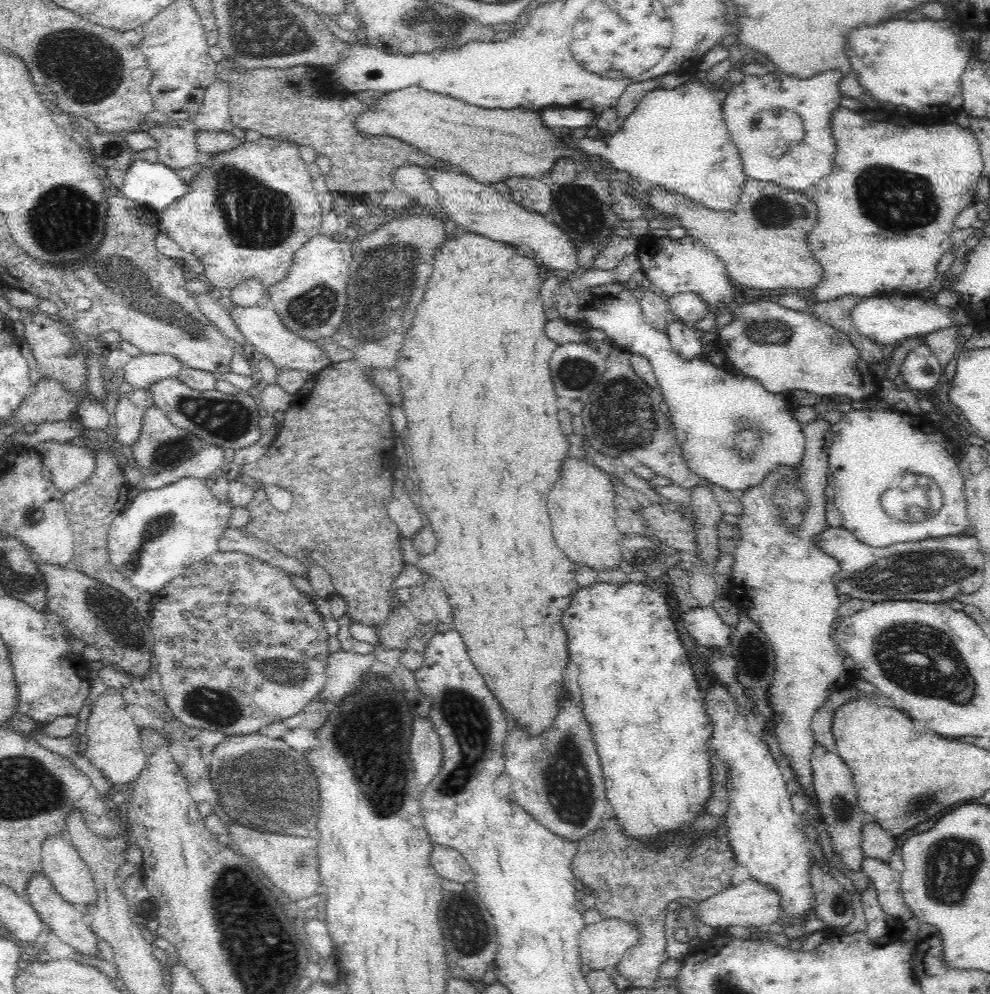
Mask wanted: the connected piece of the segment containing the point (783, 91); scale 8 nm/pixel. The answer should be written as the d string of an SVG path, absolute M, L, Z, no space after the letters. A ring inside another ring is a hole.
M832 70L830 71L824 71L823 73L818 74L812 74L811 77L806 79L796 79L793 75L787 75L782 72L780 73L768 73L768 76L746 76L744 80L742 80L742 83L736 84L733 86L730 90L727 91L727 95L724 97L724 102L722 105L722 114L724 114L723 119L725 120L725 123L728 126L728 130L730 130L730 136L734 142L736 142L736 149L739 150L740 158L742 159L742 166L743 171L746 176L750 179L756 179L761 180L764 182L773 182L774 184L777 184L778 186L790 189L796 192L804 192L804 190L808 190L810 188L810 193L812 191L812 186L816 184L820 180L820 178L824 178L824 176L828 176L828 172L832 172L832 168L834 168L834 154L836 154L836 148L834 148L834 138L832 138L832 130L830 130L830 116L832 116L832 111L834 108L838 108L840 106L840 99L842 96L840 96L840 87L838 84L840 83L840 80L842 79L842 73L839 70ZM760 112L760 116L764 118L764 122L762 124L758 124L756 122L757 114ZM753 122L753 127L755 124L755 127L760 130L760 128L774 128L774 124L766 124L766 122L778 122L776 126L780 128L780 136L782 136L782 148L778 146L776 150L773 150L774 154L772 156L768 156L768 146L766 146L766 142L760 142L754 134L750 136L750 124Z

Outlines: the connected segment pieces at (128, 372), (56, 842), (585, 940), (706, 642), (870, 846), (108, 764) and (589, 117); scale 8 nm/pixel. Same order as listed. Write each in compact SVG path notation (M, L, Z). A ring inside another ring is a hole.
M138 355L125 366L125 381L134 389L148 389L154 382L174 378L183 364L172 355Z
M48 836L42 842L41 863L45 875L50 879L56 893L76 908L83 910L88 906L96 905L97 893L91 870L80 858L79 852L74 848L67 836Z
M618 918L602 919L596 924L585 925L579 934L580 963L599 971L606 966L617 966L622 955L636 946L640 931L634 923Z
M713 606L685 609L680 622L697 644L708 648L724 648L729 642L730 629Z
M876 822L864 824L861 833L861 847L864 856L889 863L892 850L896 848L895 839L882 830Z
M108 687L97 697L86 721L85 735L88 741L82 746L86 752L84 756L94 768L103 772L105 779L112 785L136 781L145 768L146 754L140 742L140 728L127 710L124 697L118 689Z
M548 107L539 111L544 127L555 131L562 127L578 129L594 125L597 113L591 110L578 110L566 107Z

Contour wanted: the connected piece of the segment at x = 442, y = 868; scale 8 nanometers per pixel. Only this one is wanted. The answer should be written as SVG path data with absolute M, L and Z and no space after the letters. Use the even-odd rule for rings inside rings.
M433 845L431 863L442 879L463 884L473 881L474 872L456 849Z

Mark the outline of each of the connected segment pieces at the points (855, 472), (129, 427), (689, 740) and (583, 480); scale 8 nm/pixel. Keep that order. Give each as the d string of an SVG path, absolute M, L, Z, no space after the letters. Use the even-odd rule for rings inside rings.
M852 410L832 426L834 442L828 456L830 472L836 480L833 502L836 502L842 514L843 527L860 542L876 548L916 542L924 538L962 535L970 522L963 489L964 477L956 464L956 448L946 440L946 436L932 430L928 422L924 428L922 420L916 418L914 422L914 418L894 412L896 411ZM904 438L908 442L904 442ZM918 474L932 476L940 486L932 478ZM910 506L920 508L920 512L924 514L922 518L928 520L906 524L910 520ZM898 520L902 520L904 524L900 524Z
M127 396L116 398L116 414L112 418L116 421L117 443L121 446L133 446L140 436L145 412L134 406Z
M632 581L622 585L598 582L589 587L582 587L572 594L572 600L568 604L568 610L562 616L563 630L566 630L567 653L569 660L574 662L579 668L578 684L582 690L582 702L584 716L590 722L592 736L600 754L602 770L604 770L604 784L607 801L614 809L614 819L621 828L626 838L632 838L636 842L664 842L674 832L686 832L690 830L692 820L707 813L706 800L712 796L712 772L709 758L710 748L704 748L706 742L711 739L713 723L711 718L704 712L704 702L696 684L696 678L692 674L690 662L686 658L686 652L682 648L682 641L678 637L678 631L674 627L674 619L668 607L668 597L664 597L661 592L649 583L635 583Z
M568 458L566 462L562 462L558 484L552 488L552 494L548 496L548 510L552 518L552 532L554 532L556 544L577 567L587 566L600 572L600 570L612 570L622 562L621 534L615 524L614 495L609 475L590 460Z

